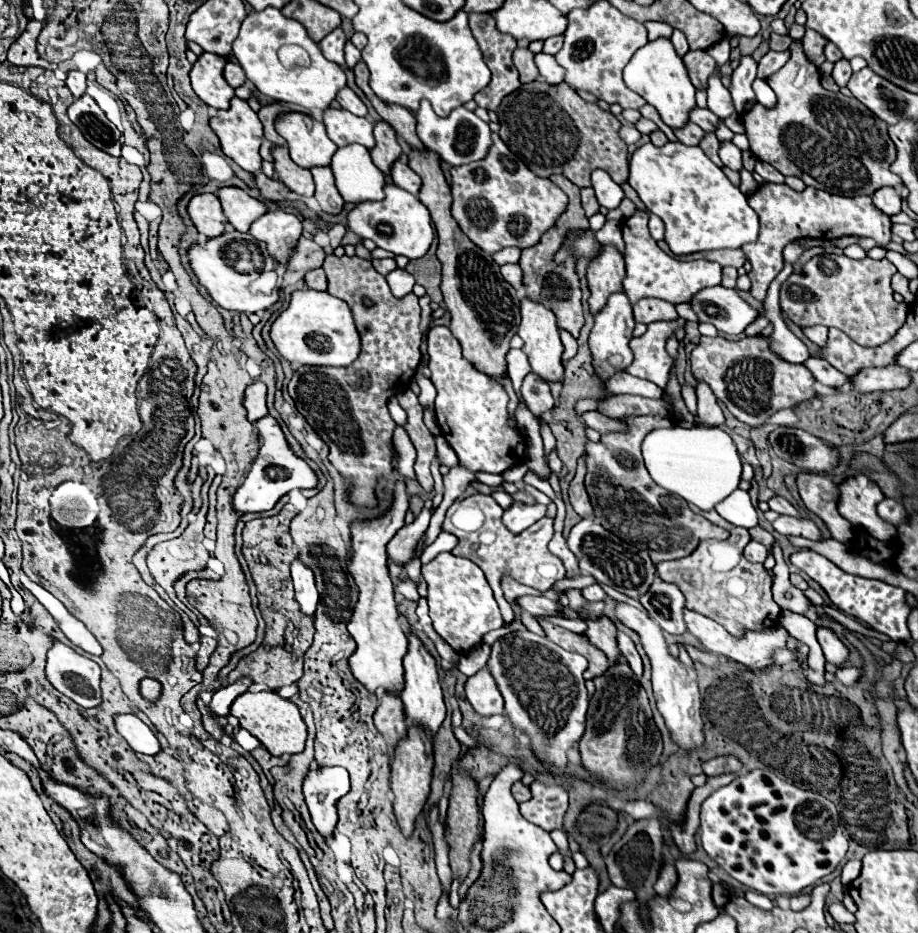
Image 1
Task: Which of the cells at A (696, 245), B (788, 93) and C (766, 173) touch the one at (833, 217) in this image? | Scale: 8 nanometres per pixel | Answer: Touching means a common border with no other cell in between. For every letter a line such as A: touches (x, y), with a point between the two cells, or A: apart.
A: touches (758, 220)
B: touches (837, 194)
C: touches (775, 182)

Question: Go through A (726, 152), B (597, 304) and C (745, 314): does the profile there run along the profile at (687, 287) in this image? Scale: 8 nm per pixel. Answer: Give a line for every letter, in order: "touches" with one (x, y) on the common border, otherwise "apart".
A: apart
B: touches (624, 273)
C: touches (702, 289)

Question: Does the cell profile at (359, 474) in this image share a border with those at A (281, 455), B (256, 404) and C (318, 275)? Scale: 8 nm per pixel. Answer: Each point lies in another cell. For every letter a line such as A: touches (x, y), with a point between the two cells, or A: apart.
A: apart
B: apart
C: touches (326, 278)

